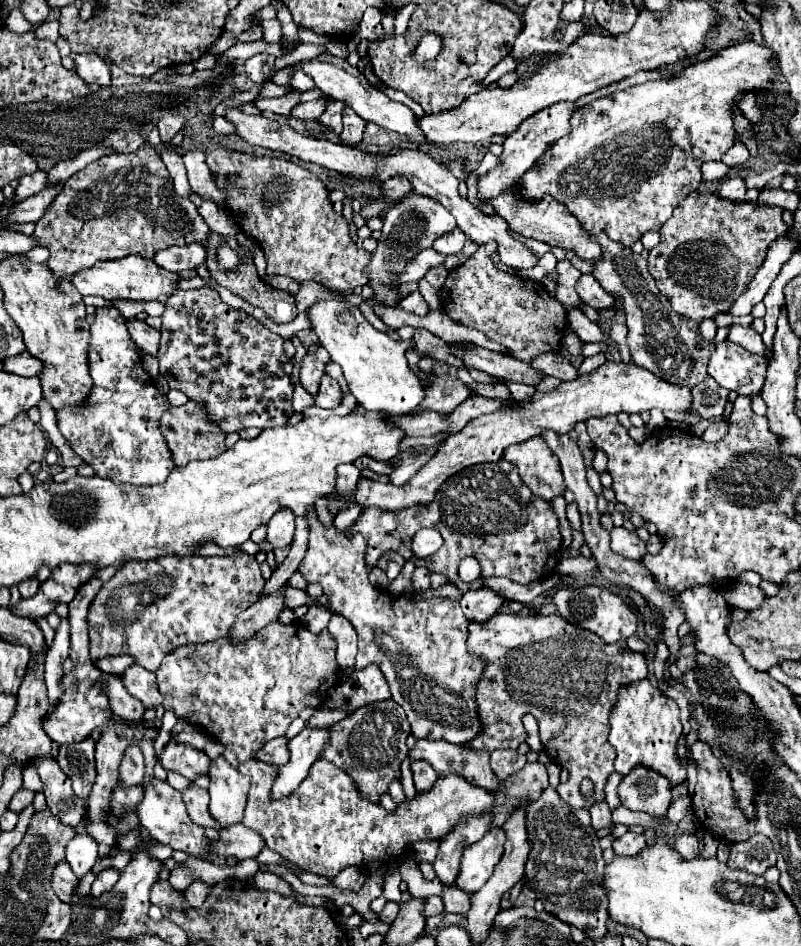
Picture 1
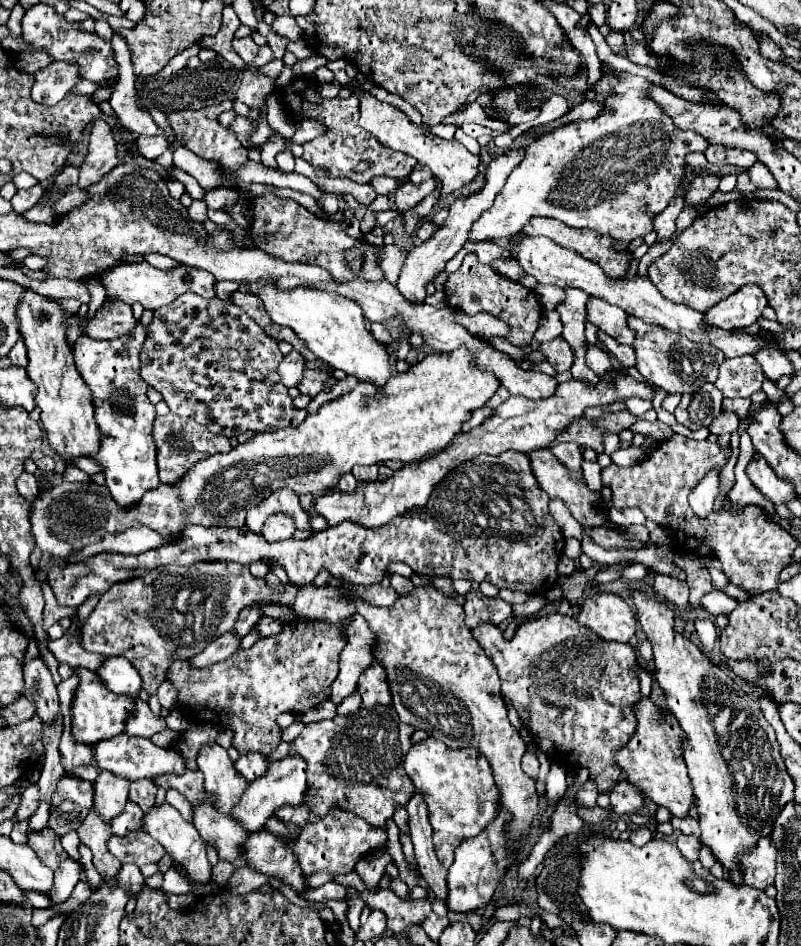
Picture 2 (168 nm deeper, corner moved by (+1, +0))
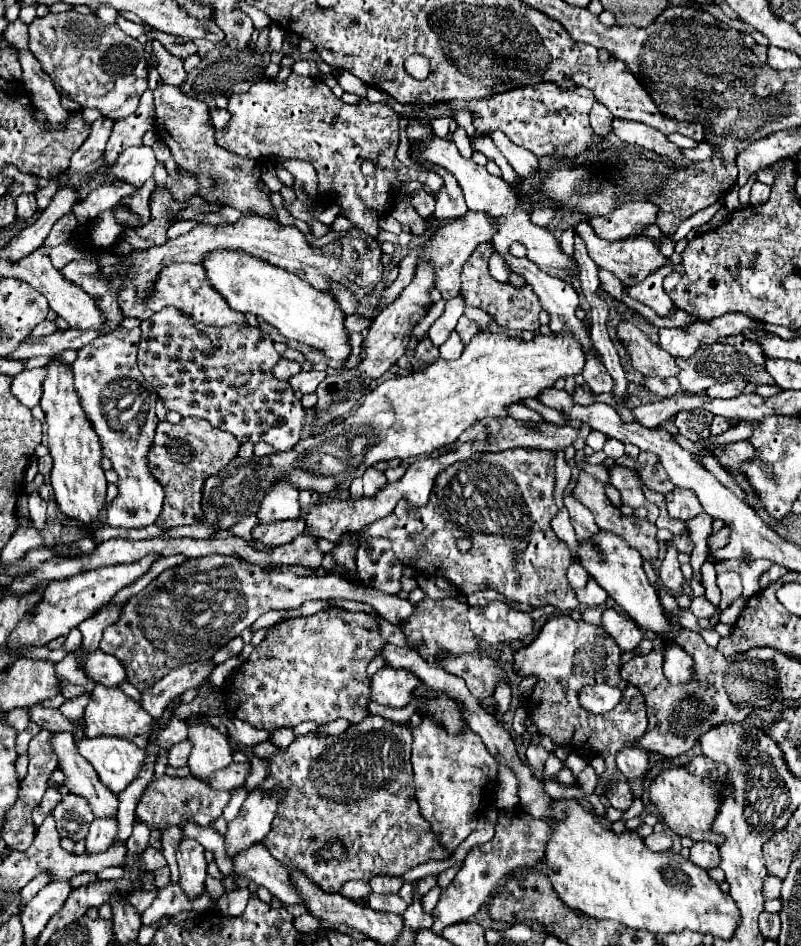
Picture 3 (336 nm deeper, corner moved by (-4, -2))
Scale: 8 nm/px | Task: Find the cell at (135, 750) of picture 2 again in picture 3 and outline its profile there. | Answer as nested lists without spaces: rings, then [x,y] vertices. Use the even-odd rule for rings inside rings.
[[[84,736],[82,740],[76,740],[76,748],[80,756],[92,764],[100,782],[108,786],[114,794],[122,792],[136,778],[136,772],[140,772],[140,764],[144,764],[144,750],[120,738],[86,738]]]

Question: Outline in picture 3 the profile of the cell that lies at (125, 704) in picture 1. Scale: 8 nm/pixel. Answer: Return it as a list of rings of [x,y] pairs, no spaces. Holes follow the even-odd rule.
[[[172,718],[162,730],[158,730],[156,734],[156,740],[160,744],[160,748],[166,748],[170,750],[174,744],[178,744],[180,740],[186,740],[186,724],[184,720],[178,720],[178,718]]]

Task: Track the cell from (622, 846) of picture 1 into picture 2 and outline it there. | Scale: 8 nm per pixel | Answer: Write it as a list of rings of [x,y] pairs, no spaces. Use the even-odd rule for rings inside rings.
[[[639,828],[639,830],[633,830],[631,832],[631,836],[629,836],[629,840],[631,840],[631,844],[635,844],[635,846],[643,846],[643,844],[647,844],[649,840],[653,840],[653,830],[647,830],[647,828]]]

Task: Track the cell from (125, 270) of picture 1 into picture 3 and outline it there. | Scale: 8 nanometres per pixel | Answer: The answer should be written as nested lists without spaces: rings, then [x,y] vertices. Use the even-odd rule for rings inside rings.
[[[174,264],[172,268],[164,268],[160,280],[156,280],[156,292],[152,292],[152,298],[148,298],[148,308],[152,312],[160,312],[164,306],[174,306],[176,310],[194,316],[196,322],[206,326],[222,328],[230,324],[246,324],[246,318],[240,316],[240,312],[228,310],[224,300],[220,300],[220,294],[208,288],[208,280],[204,282],[204,270],[200,268],[200,264]]]

